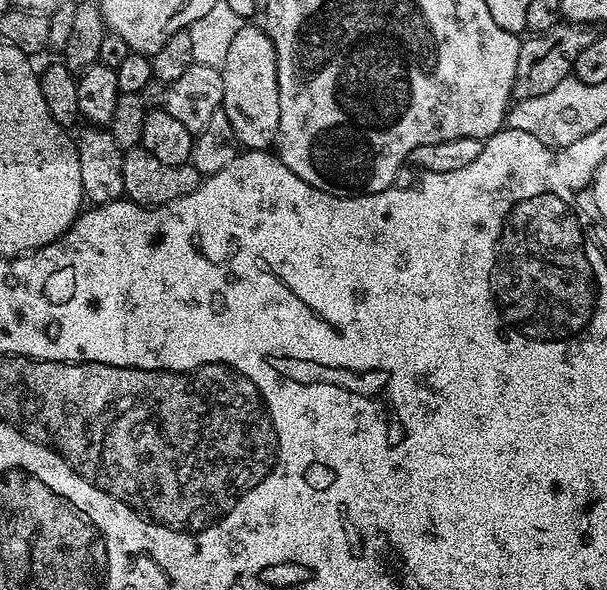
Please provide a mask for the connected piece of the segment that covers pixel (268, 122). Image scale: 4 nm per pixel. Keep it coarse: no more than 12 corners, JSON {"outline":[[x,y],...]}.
{"outline":[[242,24],[223,75],[238,146],[269,149],[279,131],[275,47]]}

